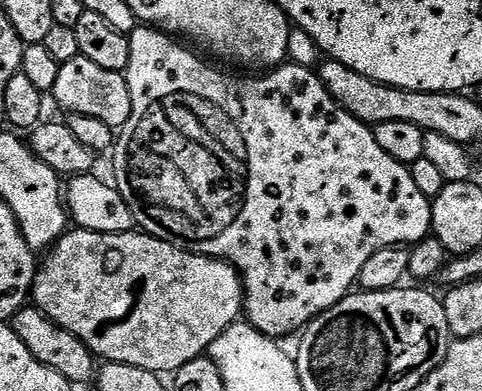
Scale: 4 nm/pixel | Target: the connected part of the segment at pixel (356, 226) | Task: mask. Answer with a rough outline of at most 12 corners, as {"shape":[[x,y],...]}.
{"shape":[[128,37],[138,167],[188,248],[299,334],[432,231],[412,170],[306,66],[235,77]]}

